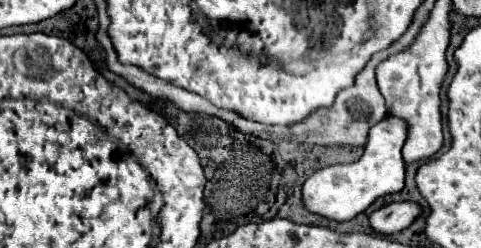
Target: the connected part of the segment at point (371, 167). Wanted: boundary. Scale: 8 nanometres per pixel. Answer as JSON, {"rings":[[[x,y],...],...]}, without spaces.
{"rings":[[[386,117],[370,129],[364,155],[356,163],[328,165],[314,171],[302,185],[302,203],[310,213],[334,219],[350,221],[378,197],[396,193],[404,187],[404,159],[402,145],[406,141],[406,123],[396,117]]]}

